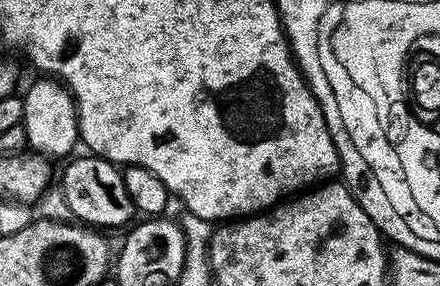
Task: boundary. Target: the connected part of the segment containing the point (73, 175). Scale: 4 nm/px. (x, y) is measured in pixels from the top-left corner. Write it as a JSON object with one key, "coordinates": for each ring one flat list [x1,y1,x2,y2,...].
{"coordinates":[[84,154,70,158,66,162,70,163,66,165,65,172,62,175,60,172,59,175,61,195,65,198,70,213,74,215,72,218,94,229,124,228,134,218,135,212,131,197,127,193,127,185,123,185,122,168,100,155]]}

